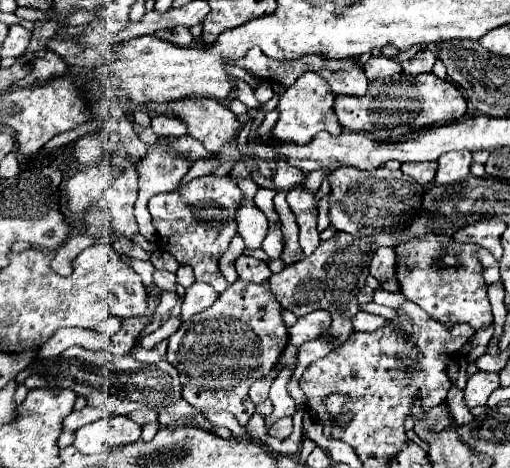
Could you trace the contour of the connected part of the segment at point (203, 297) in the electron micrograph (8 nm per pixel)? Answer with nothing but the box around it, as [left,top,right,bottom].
[182,283,218,321]

